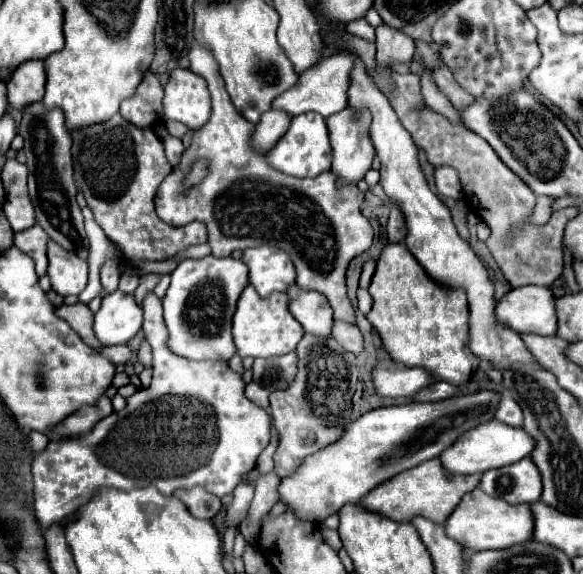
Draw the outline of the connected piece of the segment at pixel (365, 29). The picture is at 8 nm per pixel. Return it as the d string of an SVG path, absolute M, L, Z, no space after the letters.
M357 19L353 23L347 23L345 29L347 29L347 33L357 35L357 37L363 37L367 41L373 41L375 39L375 29L365 19Z

